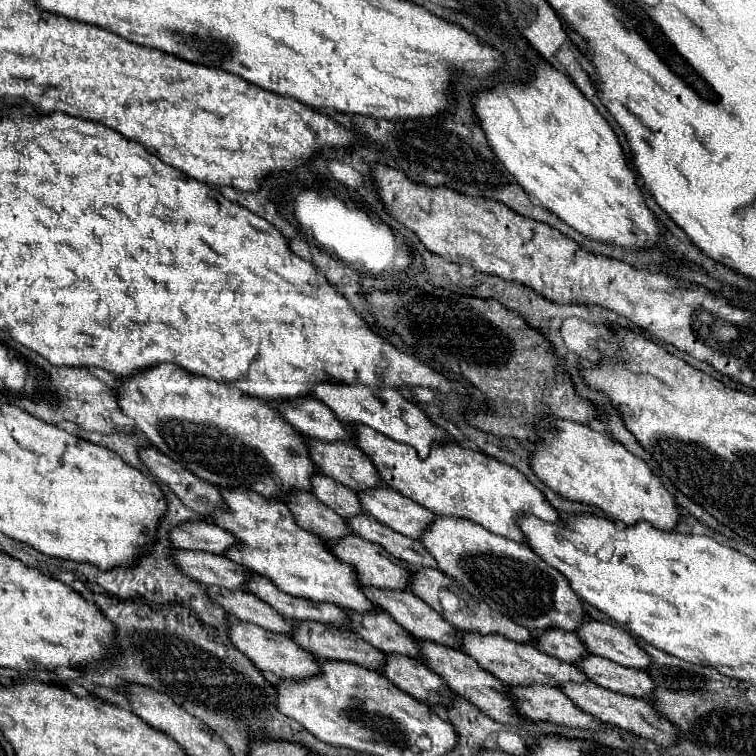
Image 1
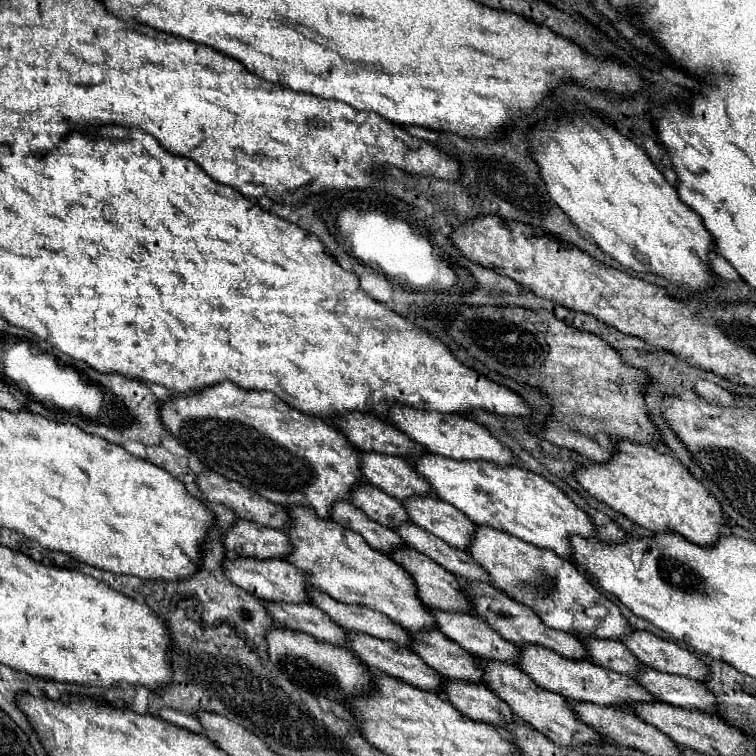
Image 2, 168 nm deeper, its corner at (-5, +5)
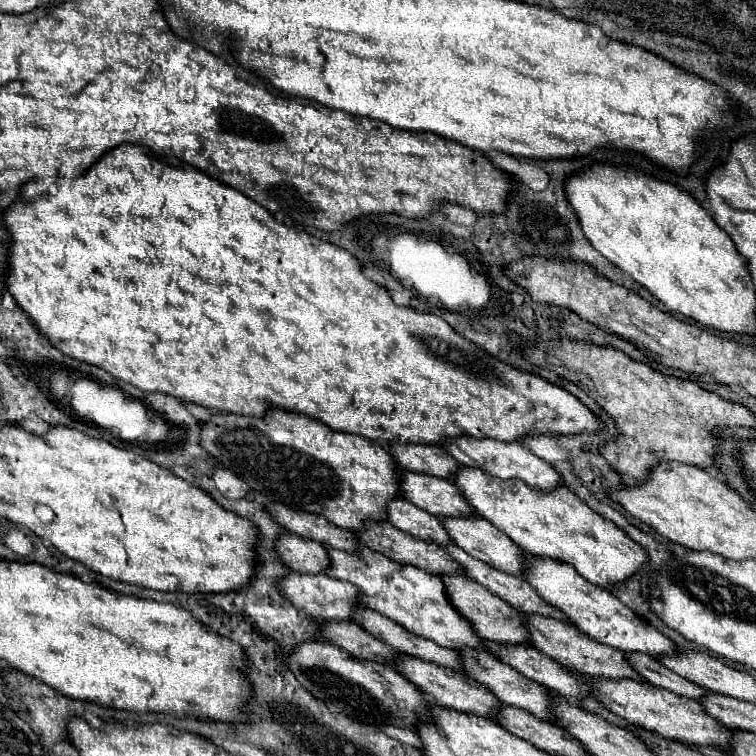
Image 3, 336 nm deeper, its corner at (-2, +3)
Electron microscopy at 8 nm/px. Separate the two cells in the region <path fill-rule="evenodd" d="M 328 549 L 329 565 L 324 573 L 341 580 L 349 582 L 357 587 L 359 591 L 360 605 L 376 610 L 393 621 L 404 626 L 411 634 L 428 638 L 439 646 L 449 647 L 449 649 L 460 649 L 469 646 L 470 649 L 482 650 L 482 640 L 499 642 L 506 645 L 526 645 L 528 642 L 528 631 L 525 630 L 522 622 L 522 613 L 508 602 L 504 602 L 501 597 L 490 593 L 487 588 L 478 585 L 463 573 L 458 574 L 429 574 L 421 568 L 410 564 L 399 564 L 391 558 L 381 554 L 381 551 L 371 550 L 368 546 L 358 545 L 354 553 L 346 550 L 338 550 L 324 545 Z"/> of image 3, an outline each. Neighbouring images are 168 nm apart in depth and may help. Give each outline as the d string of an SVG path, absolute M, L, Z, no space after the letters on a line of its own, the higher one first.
M360 544L354 553L333 549L327 545L324 545L324 548L328 549L329 558L328 569L324 570L324 573L357 587L360 605L392 618L411 634L428 638L439 646L449 649L460 649L464 646L483 649L481 637L475 634L469 622L449 603L440 575L429 574L410 564L399 564L381 554L381 551L376 552Z
M463 573L441 574L440 577L449 603L462 618L469 622L472 630L482 640L487 639L506 645L526 645L528 631L525 630L520 610L509 606L508 602L504 602L501 597L490 593L490 590L478 585L478 582L467 578Z

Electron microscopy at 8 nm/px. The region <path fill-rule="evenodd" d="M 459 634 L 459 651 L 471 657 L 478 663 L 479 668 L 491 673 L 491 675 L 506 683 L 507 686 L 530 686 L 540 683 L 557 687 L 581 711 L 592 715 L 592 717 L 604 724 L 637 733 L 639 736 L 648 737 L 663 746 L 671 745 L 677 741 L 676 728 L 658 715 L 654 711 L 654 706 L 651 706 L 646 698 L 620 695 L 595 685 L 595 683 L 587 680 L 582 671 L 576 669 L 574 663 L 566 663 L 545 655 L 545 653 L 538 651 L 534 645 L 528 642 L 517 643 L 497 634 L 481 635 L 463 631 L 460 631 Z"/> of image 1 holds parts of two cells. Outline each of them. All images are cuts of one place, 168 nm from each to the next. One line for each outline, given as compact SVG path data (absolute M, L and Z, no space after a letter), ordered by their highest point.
M460 631L459 634L459 651L471 657L478 663L479 668L491 673L491 675L506 683L507 686L530 686L540 683L560 688L567 682L588 681L585 674L576 669L574 663L566 663L545 655L545 653L538 651L534 645L528 642L517 643L497 634L481 635L463 631Z
M589 680L564 683L563 686L560 686L560 690L581 711L592 715L592 717L595 717L595 719L604 724L637 733L639 736L648 737L650 740L663 746L671 745L677 741L676 728L658 715L654 711L654 706L651 706L646 698L620 695L619 693L614 693L614 691L608 691L604 687L595 685L595 683L591 683Z

